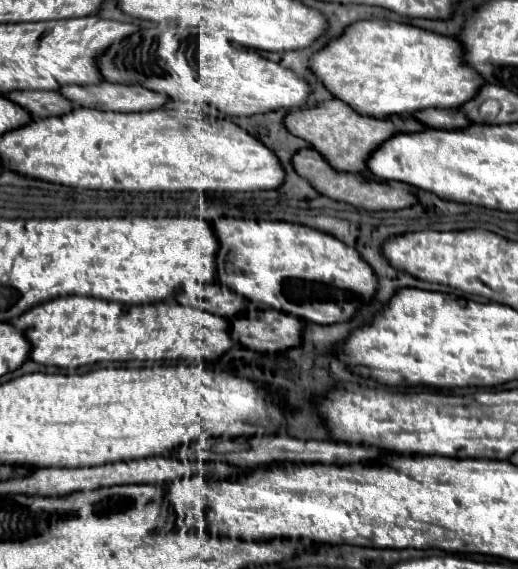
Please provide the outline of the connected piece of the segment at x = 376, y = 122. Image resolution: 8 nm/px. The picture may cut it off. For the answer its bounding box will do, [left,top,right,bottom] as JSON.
[283,100,425,172]

